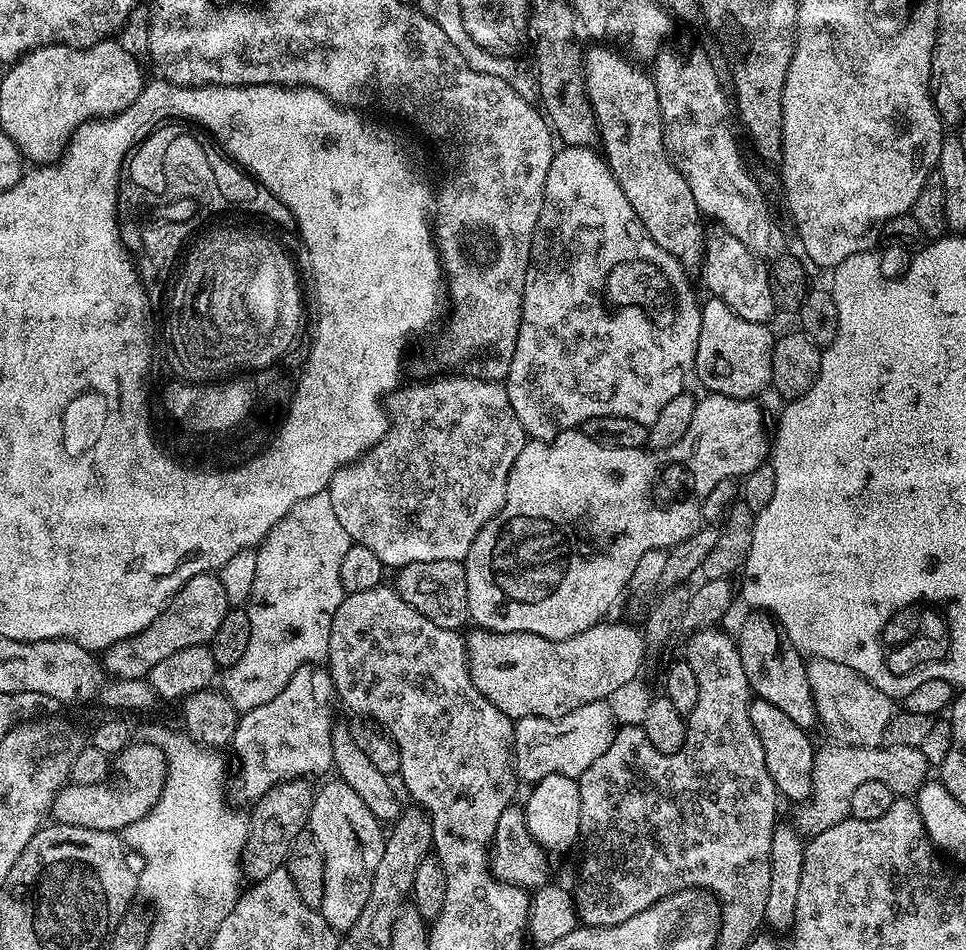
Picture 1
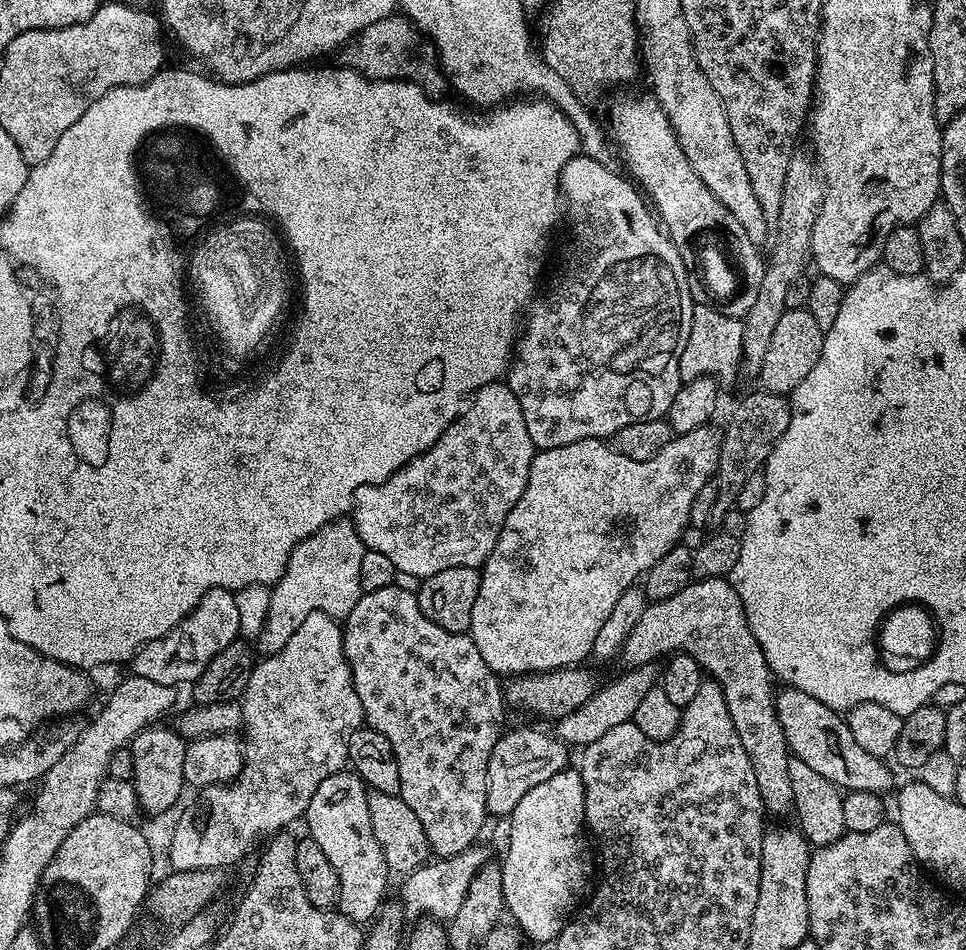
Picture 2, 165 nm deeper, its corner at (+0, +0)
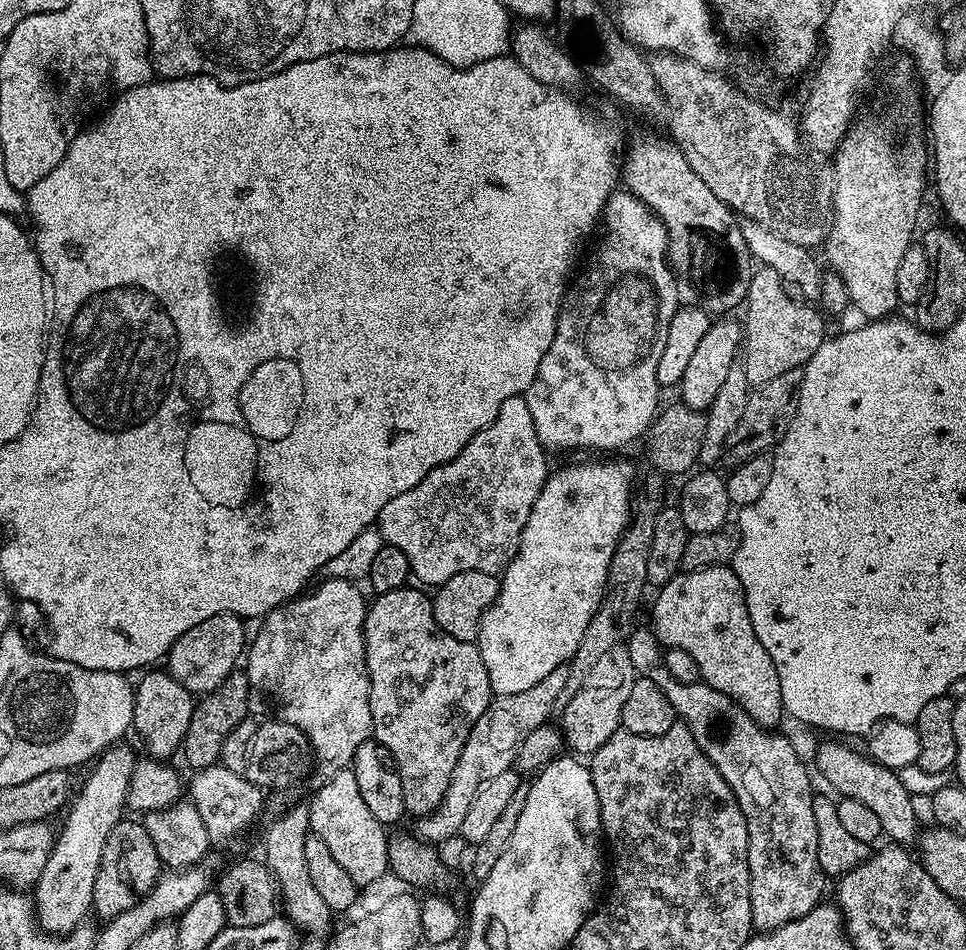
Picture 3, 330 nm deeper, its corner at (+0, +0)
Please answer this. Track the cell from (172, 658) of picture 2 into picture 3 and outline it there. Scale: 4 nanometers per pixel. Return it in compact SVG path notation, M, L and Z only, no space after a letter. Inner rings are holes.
M218 614L214 618L206 618L206 622L198 622L198 626L194 626L190 630L186 630L186 634L182 634L182 638L178 638L178 642L174 642L174 646L171 650L166 653L166 661L168 660L168 665L166 665L166 671L168 675L174 677L178 682L182 682L182 686L186 686L186 690L193 694L205 694L214 691L222 681L227 678L227 676L235 673L238 666L236 663L241 663L242 657L246 652L246 641L243 632L244 620L239 616L231 616L230 614Z

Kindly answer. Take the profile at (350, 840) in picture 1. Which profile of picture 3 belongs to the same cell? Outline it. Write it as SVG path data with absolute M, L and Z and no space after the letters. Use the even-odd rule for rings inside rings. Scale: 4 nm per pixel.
M351 767L335 772L323 781L324 785L310 800L308 813L312 823L311 831L330 846L330 854L346 869L346 874L354 878L357 886L372 884L383 878L389 871L387 846L390 839L385 825L370 814L366 802L362 802L362 790L358 790L358 778L354 778Z

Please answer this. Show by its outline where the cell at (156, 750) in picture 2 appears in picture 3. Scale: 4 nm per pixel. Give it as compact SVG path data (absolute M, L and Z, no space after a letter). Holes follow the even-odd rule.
M148 670L143 673L144 677L137 683L134 688L134 714L132 715L132 728L138 735L144 736L144 744L148 747L147 755L149 757L167 761L168 756L172 756L181 751L181 744L188 725L191 722L191 714L193 714L197 701L194 699L193 693L186 690L186 686L182 686L182 682L178 682L174 677L168 675L167 671L152 672L156 670Z

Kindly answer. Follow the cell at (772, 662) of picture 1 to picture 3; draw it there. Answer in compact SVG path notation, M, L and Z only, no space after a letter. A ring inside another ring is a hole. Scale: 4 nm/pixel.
M824 744L816 752L816 768L820 776L840 798L858 798L858 802L870 806L871 812L882 822L884 836L901 846L908 846L921 831L916 821L917 801L902 786L899 775L891 768L873 762L863 751L855 752L844 744Z

